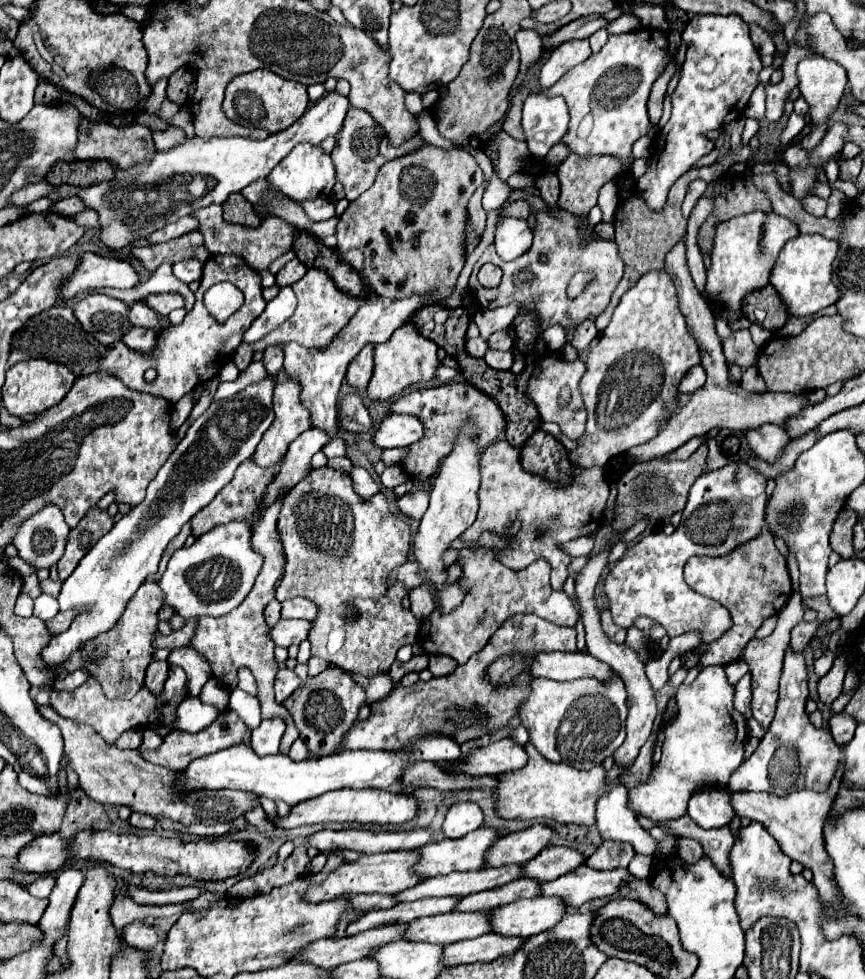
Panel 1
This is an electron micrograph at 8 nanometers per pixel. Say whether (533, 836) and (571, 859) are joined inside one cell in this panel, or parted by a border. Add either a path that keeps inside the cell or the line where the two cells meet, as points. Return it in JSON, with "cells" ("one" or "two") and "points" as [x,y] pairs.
{"cells":"two","points":[[523,864],[529,862],[529,860],[538,856],[545,848],[550,846]]}

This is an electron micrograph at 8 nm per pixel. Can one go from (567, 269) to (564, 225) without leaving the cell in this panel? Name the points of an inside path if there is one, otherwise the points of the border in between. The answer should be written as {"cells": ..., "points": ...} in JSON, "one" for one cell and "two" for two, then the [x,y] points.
{"cells":"one","points":[[574,247]]}

